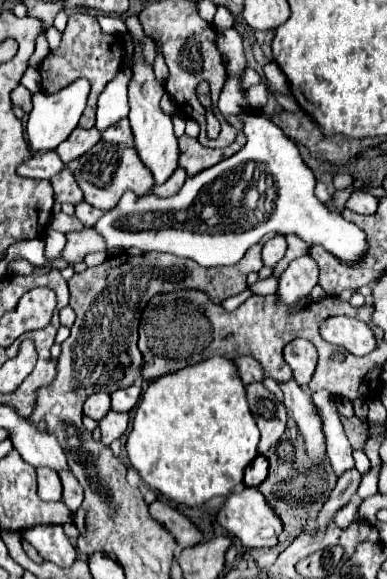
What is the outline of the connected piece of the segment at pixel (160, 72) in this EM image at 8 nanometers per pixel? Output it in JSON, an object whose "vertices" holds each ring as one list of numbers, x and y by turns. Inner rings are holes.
{"vertices":[[155,40,153,41,156,45,156,53,157,53,153,69,157,80,164,85,167,80,167,77,169,76,169,72,162,55,159,53,159,47,156,41]]}

